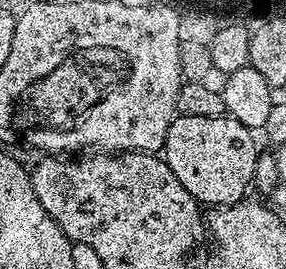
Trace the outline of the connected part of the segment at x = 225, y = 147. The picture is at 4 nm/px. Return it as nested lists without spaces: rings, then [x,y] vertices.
[[[178,114],[169,126],[163,148],[163,158],[165,164],[171,169],[171,173],[175,173],[175,177],[179,177],[183,189],[187,189],[187,193],[191,193],[191,197],[195,197],[198,203],[202,205],[210,203],[210,208],[213,209],[229,207],[246,198],[254,186],[257,177],[259,148],[257,148],[256,141],[253,140],[253,135],[254,132],[250,128],[229,118],[228,114],[215,117],[191,117]]]

